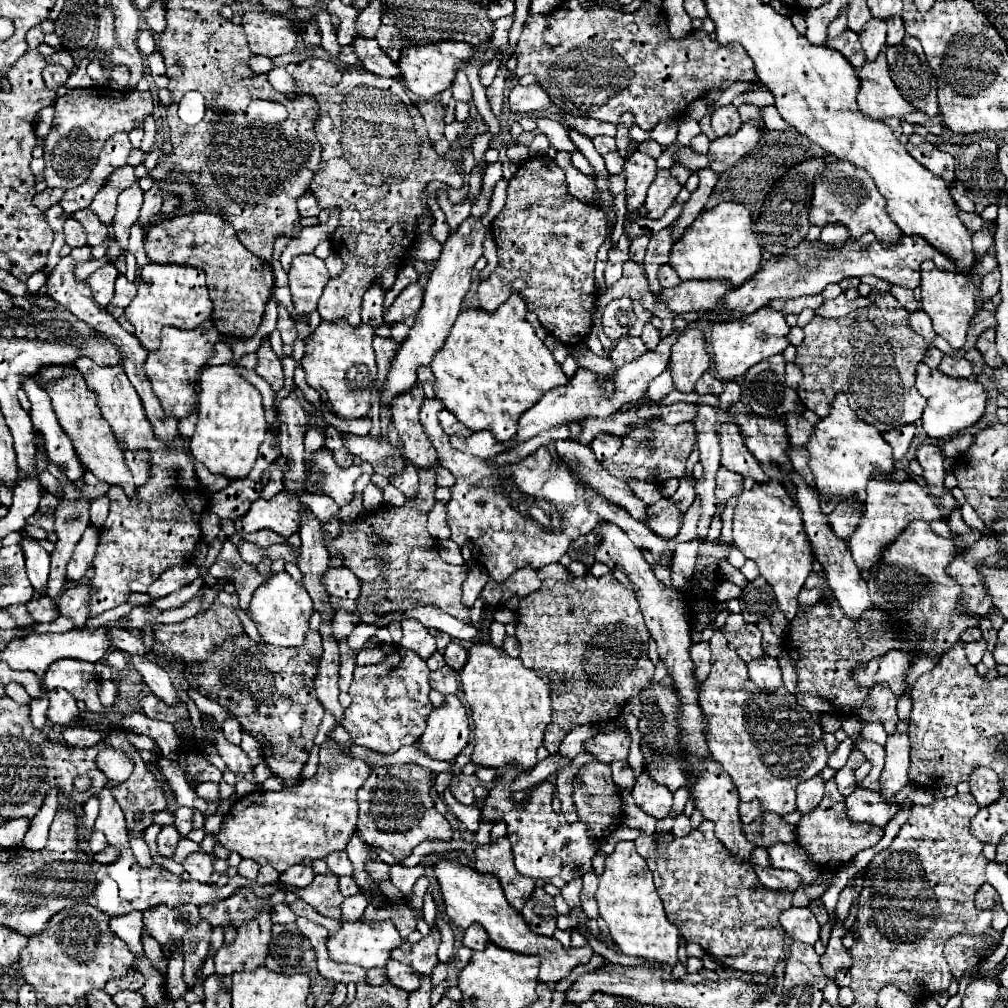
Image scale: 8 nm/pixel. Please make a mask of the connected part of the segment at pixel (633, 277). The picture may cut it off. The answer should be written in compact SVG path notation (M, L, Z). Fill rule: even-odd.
M625 262L625 266L623 266L623 278L599 298L597 308L603 308L613 298L621 298L621 296L631 296L633 300L641 302L645 308L649 308L649 312L653 312L655 316L659 316L663 320L663 326L661 326L661 334L663 336L669 330L673 330L673 318L675 318L673 312L669 312L663 306L659 306L659 302L655 300L655 296L649 292L649 284L647 284L645 272L635 262Z

